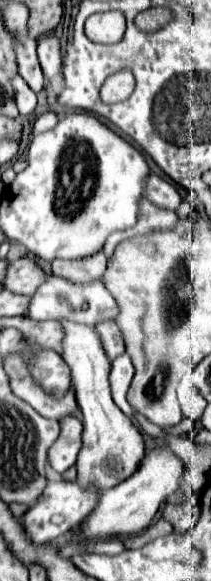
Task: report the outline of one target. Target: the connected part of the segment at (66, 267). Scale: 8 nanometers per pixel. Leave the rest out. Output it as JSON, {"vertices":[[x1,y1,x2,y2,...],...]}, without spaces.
{"vertices":[[103,252,87,260,55,260,51,266,53,274,65,278,73,284,87,284,91,280,101,280,107,270,107,258]]}

